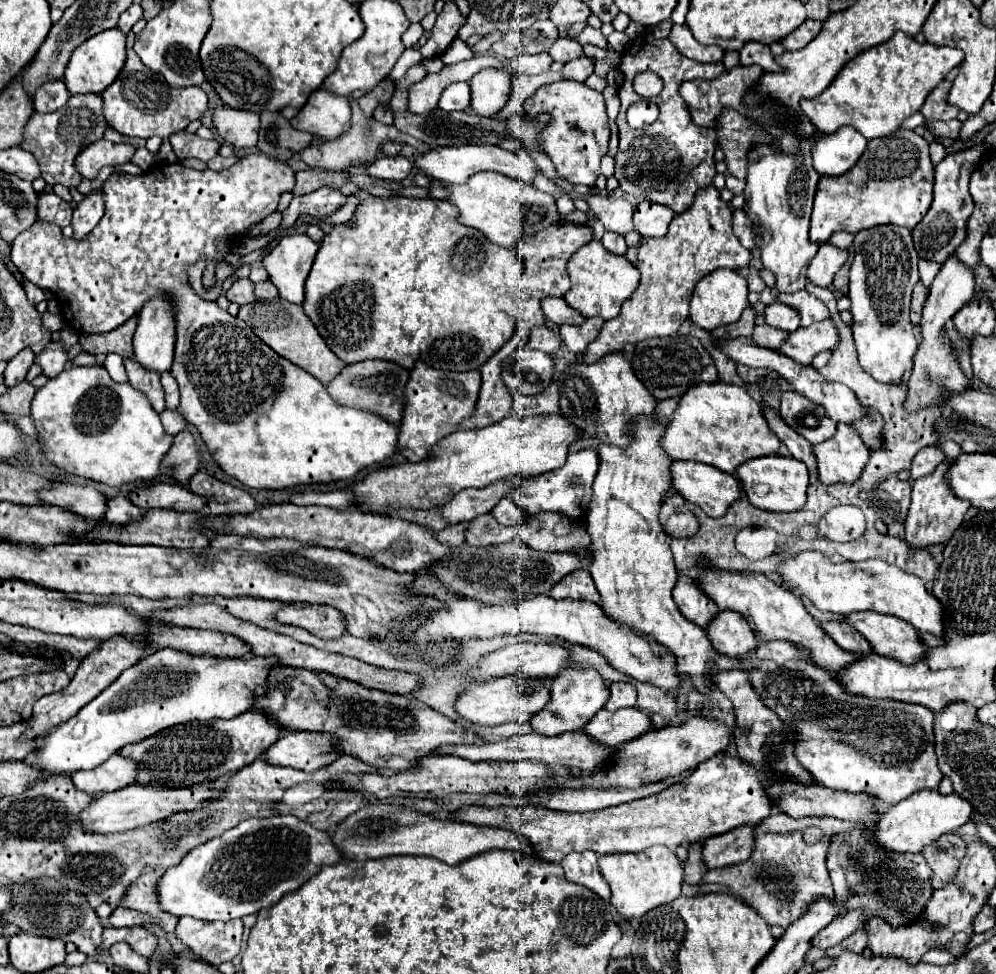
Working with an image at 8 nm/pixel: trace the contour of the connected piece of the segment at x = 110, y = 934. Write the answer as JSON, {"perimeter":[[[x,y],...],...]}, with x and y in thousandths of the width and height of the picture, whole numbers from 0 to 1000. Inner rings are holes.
{"perimeter":[[[133,951],[133,953],[106,953],[102,959],[102,969],[100,969],[100,977],[108,979],[110,971],[116,967],[127,967],[131,969],[133,975],[137,975],[141,982],[151,982],[153,975],[157,973],[157,961],[145,953],[145,951]]]}

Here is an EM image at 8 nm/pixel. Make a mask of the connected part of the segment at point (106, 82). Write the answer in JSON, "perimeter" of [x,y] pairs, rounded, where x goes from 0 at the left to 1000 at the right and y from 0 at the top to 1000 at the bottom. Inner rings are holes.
{"perimeter":[[[120,29],[104,31],[96,37],[92,37],[90,41],[86,41],[84,45],[80,45],[72,53],[66,74],[64,74],[66,90],[70,92],[70,97],[86,97],[86,94],[100,97],[116,82],[124,64],[127,64],[127,35],[120,33]]]}

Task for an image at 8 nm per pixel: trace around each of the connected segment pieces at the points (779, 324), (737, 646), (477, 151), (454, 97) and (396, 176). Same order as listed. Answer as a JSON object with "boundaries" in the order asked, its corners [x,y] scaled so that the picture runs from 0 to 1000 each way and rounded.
{"boundaries":[[[[783,308],[769,314],[767,326],[769,326],[769,333],[773,333],[777,337],[783,337],[783,339],[789,339],[789,341],[797,341],[799,337],[803,337],[801,318],[783,310]]],[[[733,626],[721,628],[719,634],[711,639],[709,649],[715,659],[715,665],[727,674],[751,676],[753,667],[759,665],[761,659],[751,637]]],[[[460,150],[460,152],[436,152],[430,158],[418,162],[418,170],[432,183],[450,187],[450,189],[464,189],[466,185],[470,185],[470,181],[484,177],[484,175],[494,175],[494,177],[502,177],[506,181],[524,185],[528,189],[534,189],[536,183],[540,181],[540,170],[536,166],[534,160],[530,160],[528,156],[516,156],[516,154],[506,154],[502,150]]],[[[452,86],[442,99],[442,113],[456,115],[468,113],[472,109],[472,88],[470,86]]],[[[404,158],[394,162],[384,160],[369,170],[369,179],[384,185],[406,185],[412,179],[412,175],[414,175],[414,166]]]]}

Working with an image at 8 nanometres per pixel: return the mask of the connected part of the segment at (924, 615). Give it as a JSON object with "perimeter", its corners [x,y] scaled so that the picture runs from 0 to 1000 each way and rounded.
{"perimeter":[[[811,565],[799,573],[787,575],[781,581],[781,589],[787,600],[801,604],[801,608],[815,616],[815,620],[823,626],[851,632],[855,628],[876,626],[882,630],[894,630],[914,639],[924,649],[934,649],[942,655],[950,655],[948,649],[948,624],[944,616],[936,608],[928,604],[928,598],[904,583],[884,577],[884,575],[867,575],[867,577],[843,577],[835,579],[823,567]]]}

